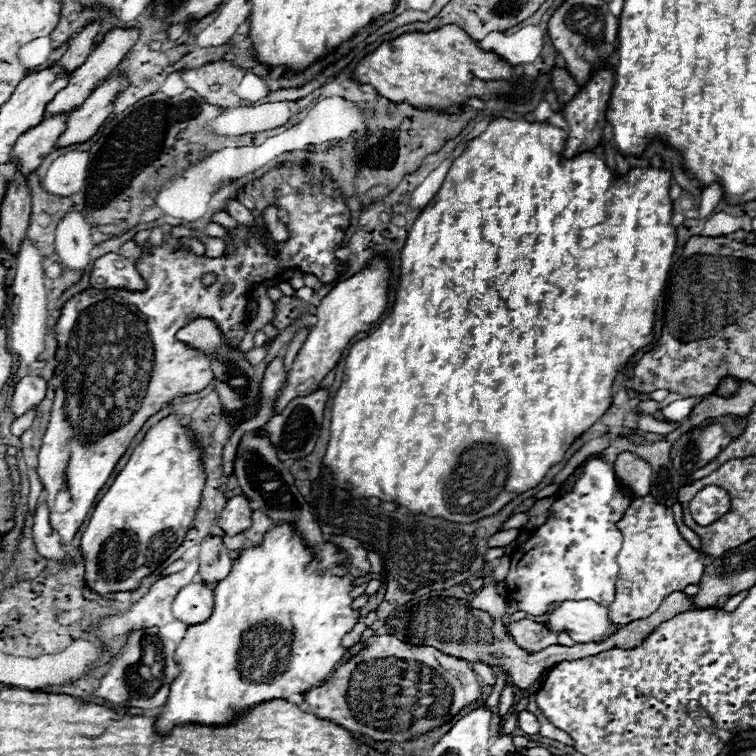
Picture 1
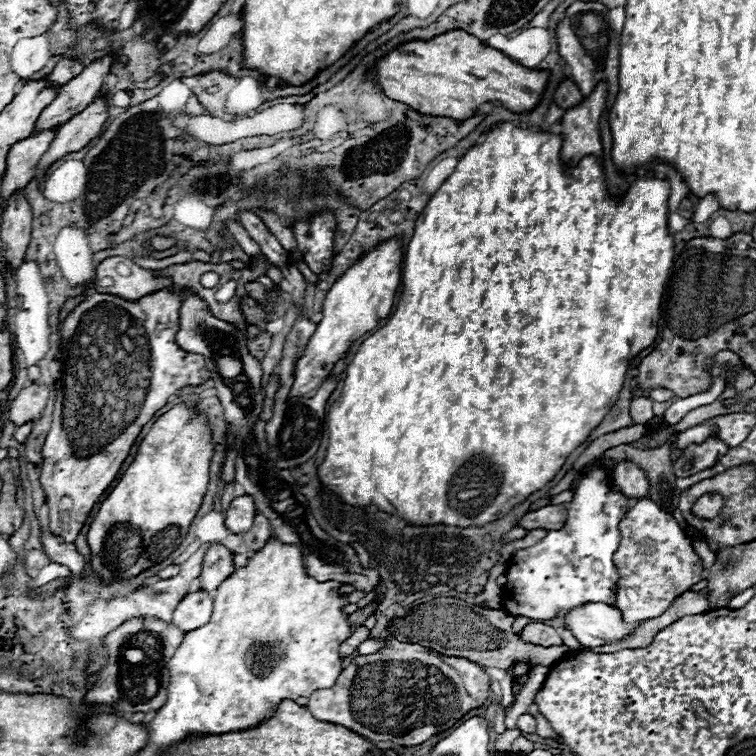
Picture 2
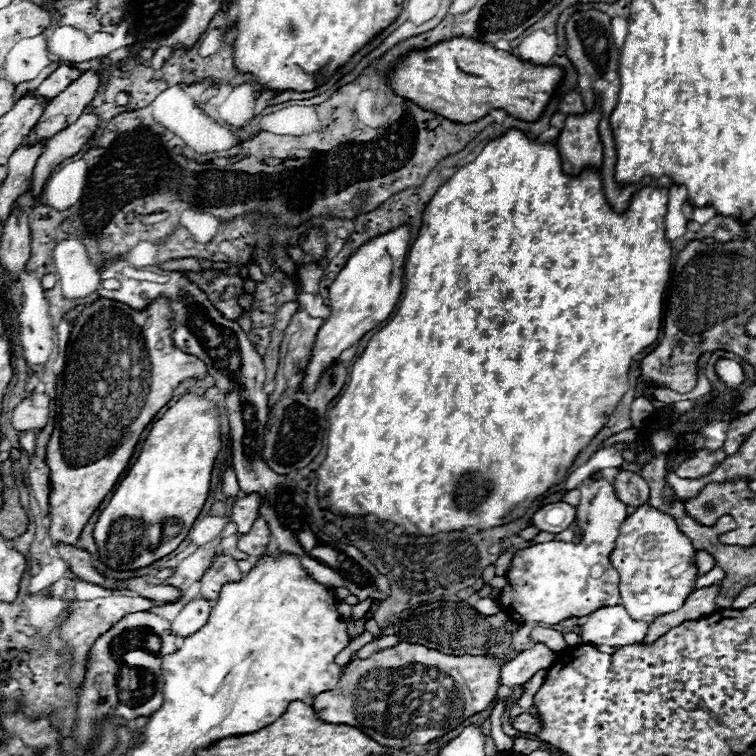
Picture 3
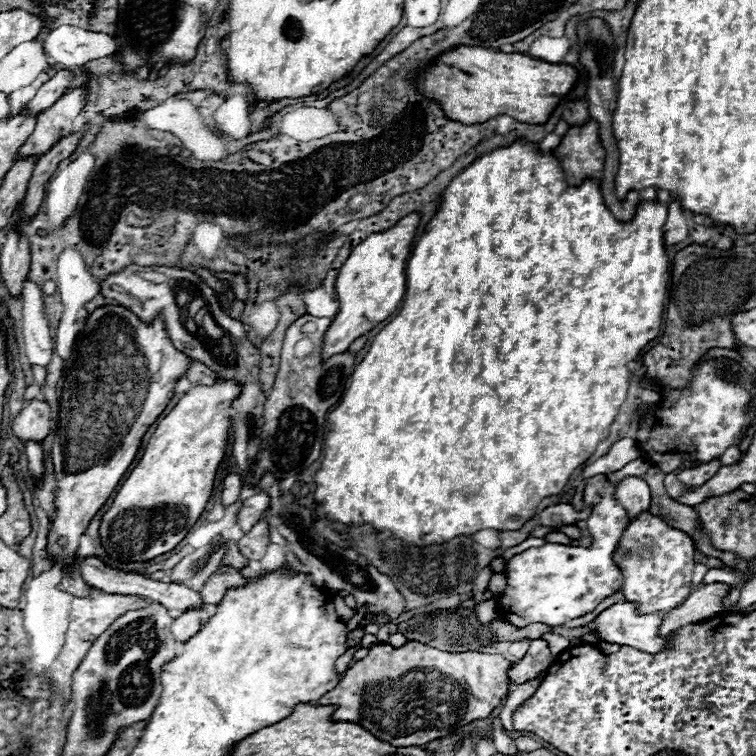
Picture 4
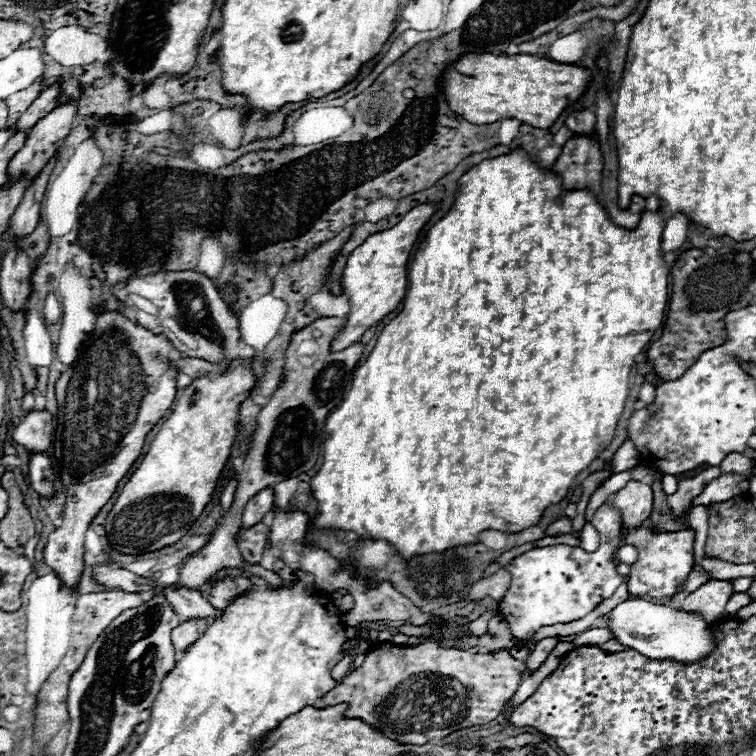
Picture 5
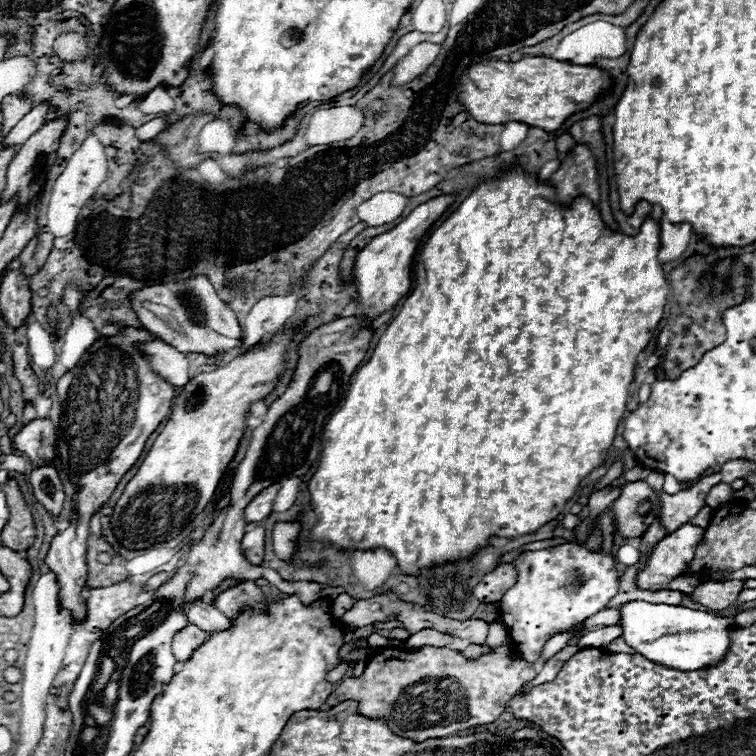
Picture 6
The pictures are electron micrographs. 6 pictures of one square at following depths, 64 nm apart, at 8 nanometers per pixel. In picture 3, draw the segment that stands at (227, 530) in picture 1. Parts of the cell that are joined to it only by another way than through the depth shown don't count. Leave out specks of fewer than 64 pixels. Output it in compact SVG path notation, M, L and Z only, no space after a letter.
M248 494L244 498L238 498L236 504L232 506L230 520L236 524L236 530L240 534L248 532L258 518L258 508L260 508L260 498L256 494Z

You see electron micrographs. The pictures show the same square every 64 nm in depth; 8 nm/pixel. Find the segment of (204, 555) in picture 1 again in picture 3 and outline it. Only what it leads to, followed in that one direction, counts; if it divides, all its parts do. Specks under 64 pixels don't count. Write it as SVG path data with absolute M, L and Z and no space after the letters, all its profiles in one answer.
M220 554L212 560L210 568L204 572L204 576L200 580L202 582L200 596L214 600L214 598L218 598L218 592L226 582L234 582L240 578L242 578L242 572L238 570L236 560L228 554Z

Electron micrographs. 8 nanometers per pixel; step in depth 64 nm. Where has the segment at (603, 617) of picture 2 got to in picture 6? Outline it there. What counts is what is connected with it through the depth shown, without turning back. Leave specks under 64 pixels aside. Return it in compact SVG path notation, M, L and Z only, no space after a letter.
M634 600L620 606L618 624L622 626L624 642L644 658L678 670L698 670L708 664L716 664L726 654L730 644L728 628L734 626L734 620L684 606Z

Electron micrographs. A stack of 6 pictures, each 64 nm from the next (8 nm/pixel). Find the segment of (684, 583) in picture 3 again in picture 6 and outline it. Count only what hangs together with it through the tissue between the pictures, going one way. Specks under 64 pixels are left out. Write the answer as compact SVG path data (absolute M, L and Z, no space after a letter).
M682 524L676 532L664 536L650 552L648 562L636 576L638 590L666 590L668 584L682 576L690 566L696 546L702 540L704 530L698 526Z

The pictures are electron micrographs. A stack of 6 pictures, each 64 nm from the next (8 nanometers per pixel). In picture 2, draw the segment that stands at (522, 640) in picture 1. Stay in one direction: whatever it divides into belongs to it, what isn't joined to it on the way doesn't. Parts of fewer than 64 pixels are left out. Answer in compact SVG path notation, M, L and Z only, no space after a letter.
M530 622L524 626L522 634L520 634L522 642L528 644L536 644L536 646L552 646L552 644L562 644L556 628L546 626L542 622Z

